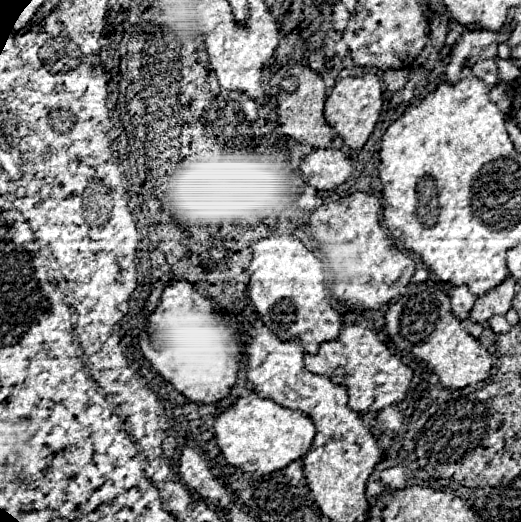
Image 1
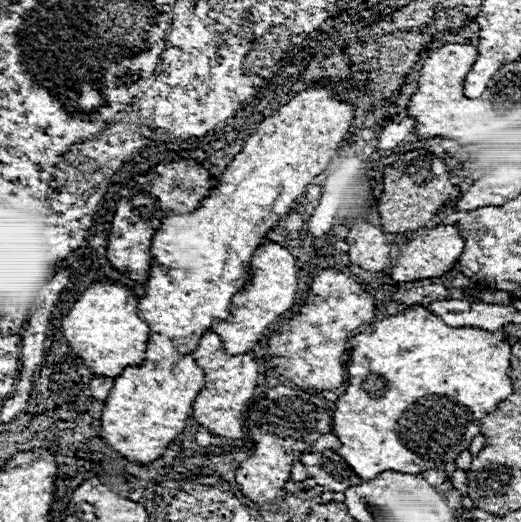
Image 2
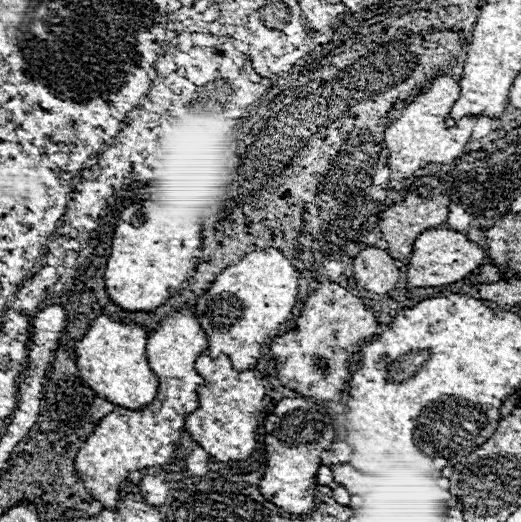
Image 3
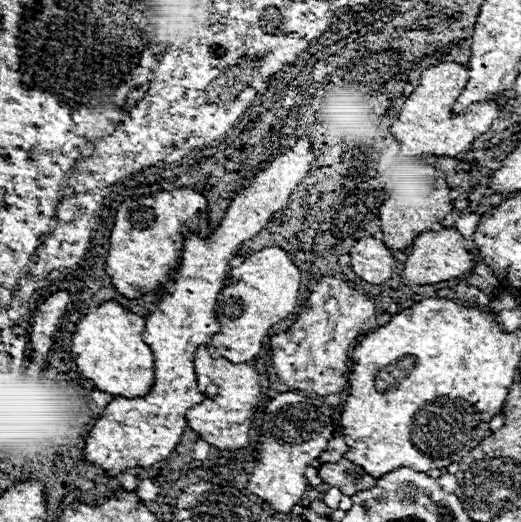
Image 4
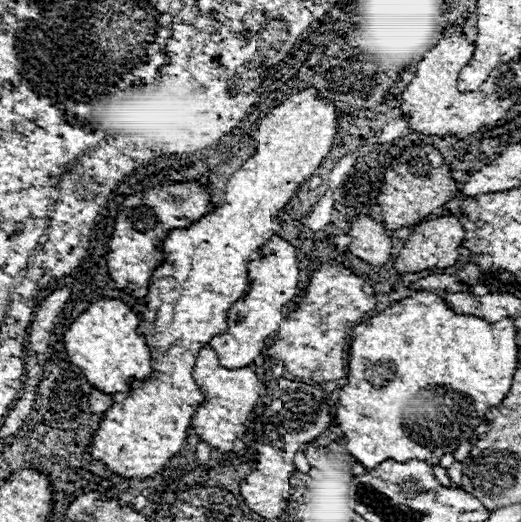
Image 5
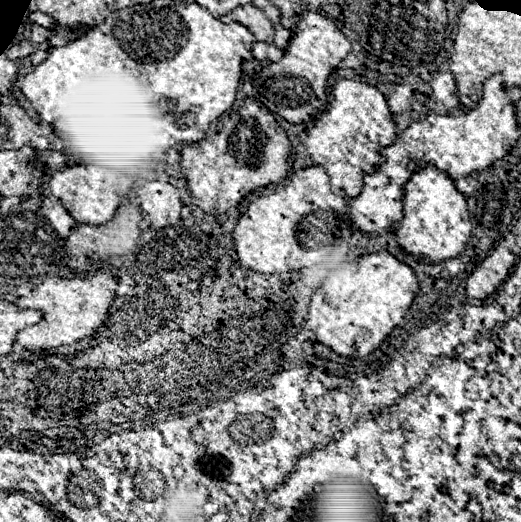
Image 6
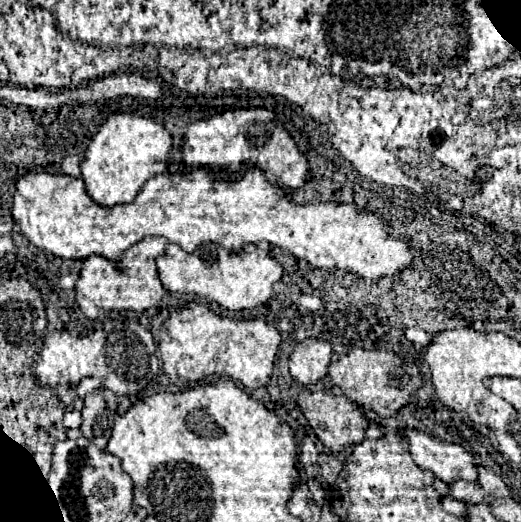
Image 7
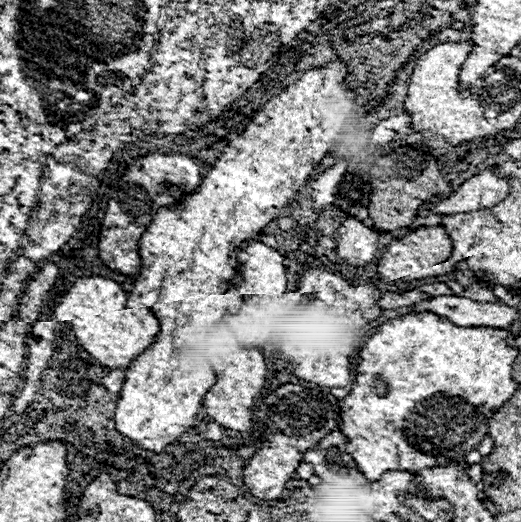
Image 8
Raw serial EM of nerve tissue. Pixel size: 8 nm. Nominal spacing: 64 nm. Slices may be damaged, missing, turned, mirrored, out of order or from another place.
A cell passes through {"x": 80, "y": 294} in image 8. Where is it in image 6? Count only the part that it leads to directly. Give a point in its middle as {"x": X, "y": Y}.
{"x": 435, "y": 225}

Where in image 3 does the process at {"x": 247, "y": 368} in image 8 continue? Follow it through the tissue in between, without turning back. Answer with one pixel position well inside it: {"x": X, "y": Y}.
{"x": 231, "y": 404}

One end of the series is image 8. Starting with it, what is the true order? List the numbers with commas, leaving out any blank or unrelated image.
8, 2, 5, 7, 4, 1, 3, 6

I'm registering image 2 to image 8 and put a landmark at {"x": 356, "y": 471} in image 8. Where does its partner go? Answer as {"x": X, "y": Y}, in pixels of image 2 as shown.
{"x": 346, "y": 472}

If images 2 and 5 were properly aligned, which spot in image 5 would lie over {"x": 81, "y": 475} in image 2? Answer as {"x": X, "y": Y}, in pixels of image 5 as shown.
{"x": 81, "y": 485}

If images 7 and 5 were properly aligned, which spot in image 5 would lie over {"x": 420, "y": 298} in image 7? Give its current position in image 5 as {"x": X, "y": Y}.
{"x": 358, "y": 120}

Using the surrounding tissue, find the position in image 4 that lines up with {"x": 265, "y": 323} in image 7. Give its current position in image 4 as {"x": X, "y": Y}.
{"x": 319, "y": 281}

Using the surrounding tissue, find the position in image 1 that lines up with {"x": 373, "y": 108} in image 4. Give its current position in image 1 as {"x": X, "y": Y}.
{"x": 192, "y": 84}

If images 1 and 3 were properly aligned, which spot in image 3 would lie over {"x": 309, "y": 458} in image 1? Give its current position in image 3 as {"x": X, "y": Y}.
{"x": 121, "y": 408}

